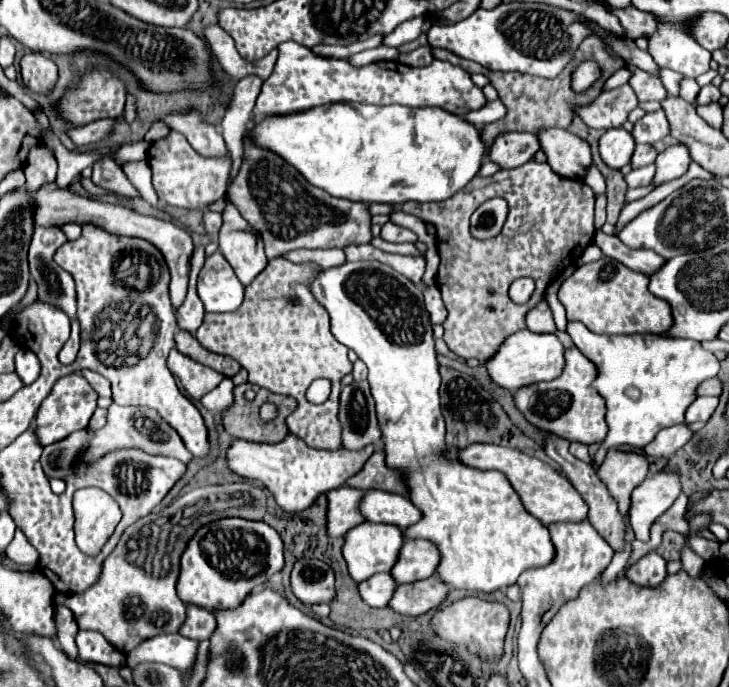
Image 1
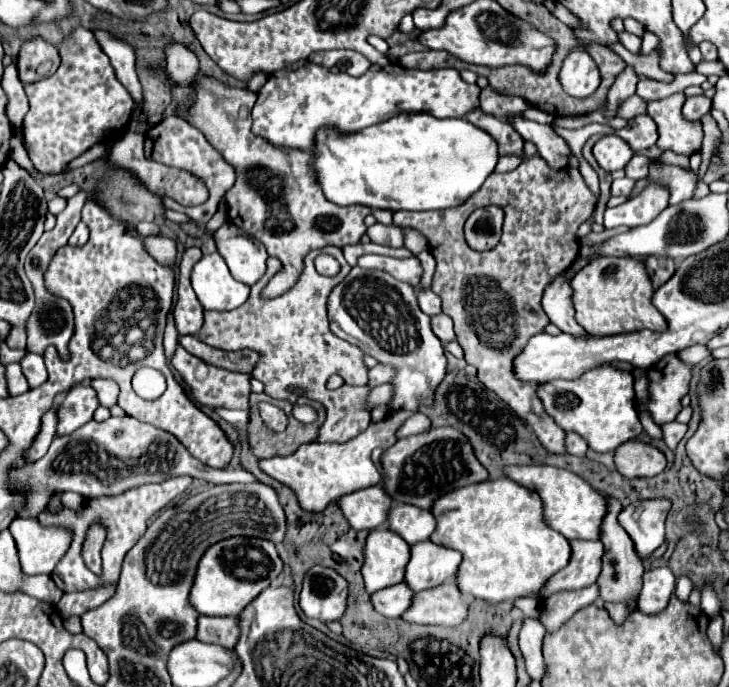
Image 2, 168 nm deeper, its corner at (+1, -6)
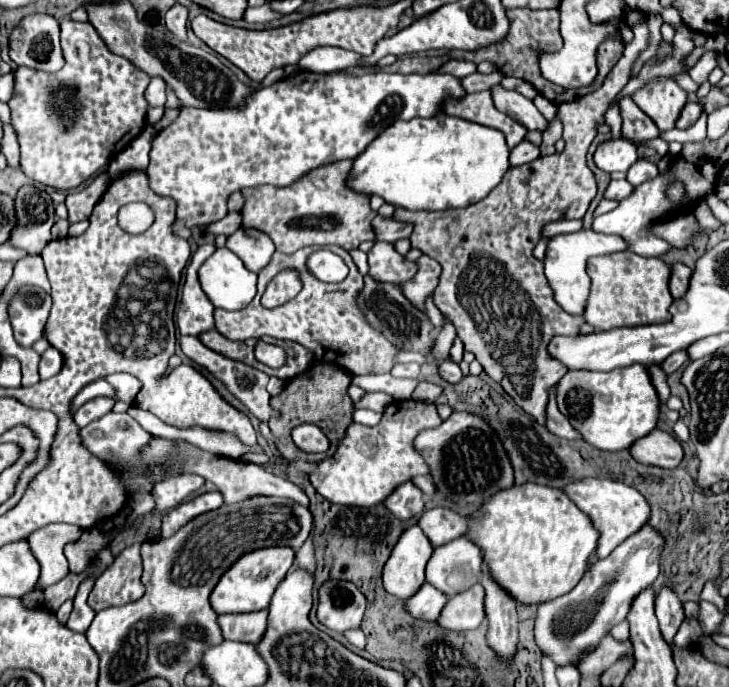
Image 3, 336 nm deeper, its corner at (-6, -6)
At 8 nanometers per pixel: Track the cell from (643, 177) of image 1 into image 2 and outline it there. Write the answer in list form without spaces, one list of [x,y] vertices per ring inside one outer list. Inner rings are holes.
[[[621,178],[621,180],[613,180],[611,184],[611,196],[627,196],[633,190],[635,182],[631,178]]]

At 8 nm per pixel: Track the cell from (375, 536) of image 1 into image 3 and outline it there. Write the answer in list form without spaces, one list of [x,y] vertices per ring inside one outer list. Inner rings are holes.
[[[408,526],[382,570],[384,590],[400,600],[416,594],[424,584],[424,566],[430,554],[432,546],[422,530],[418,530],[418,526]]]

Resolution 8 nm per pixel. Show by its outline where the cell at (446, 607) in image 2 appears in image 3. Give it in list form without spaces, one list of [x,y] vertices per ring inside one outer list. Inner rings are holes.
[[[474,584],[470,590],[448,598],[446,610],[438,616],[438,624],[448,630],[474,630],[484,620],[484,590]]]

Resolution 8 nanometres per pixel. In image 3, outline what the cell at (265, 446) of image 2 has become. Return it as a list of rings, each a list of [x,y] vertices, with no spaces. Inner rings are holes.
[[[314,364],[312,366],[312,372],[314,374],[306,374],[306,376],[296,376],[292,380],[288,380],[286,388],[282,390],[282,394],[270,398],[270,406],[280,410],[276,412],[268,424],[270,424],[270,430],[274,434],[274,444],[276,448],[280,450],[280,456],[286,458],[286,460],[306,460],[306,462],[318,462],[322,458],[326,458],[326,454],[306,454],[302,452],[300,448],[296,448],[296,444],[292,442],[290,438],[290,432],[294,426],[298,424],[316,424],[330,440],[330,456],[334,454],[336,450],[336,444],[338,440],[344,436],[344,430],[346,426],[352,422],[352,400],[348,398],[346,390],[350,386],[350,380],[352,376],[346,372],[346,370],[340,370],[338,366],[334,364]]]

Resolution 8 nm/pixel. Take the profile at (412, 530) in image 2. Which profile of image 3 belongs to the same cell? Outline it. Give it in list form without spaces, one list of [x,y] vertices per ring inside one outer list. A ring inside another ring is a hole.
[[[432,508],[420,514],[418,526],[436,548],[460,538],[466,532],[466,518],[446,508]]]

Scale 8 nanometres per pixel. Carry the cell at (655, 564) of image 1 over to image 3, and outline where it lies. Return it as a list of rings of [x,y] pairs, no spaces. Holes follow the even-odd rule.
[[[664,586],[656,594],[656,618],[660,622],[660,632],[664,640],[670,644],[674,634],[678,632],[680,624],[684,622],[684,610],[680,598],[670,590],[670,586]]]

